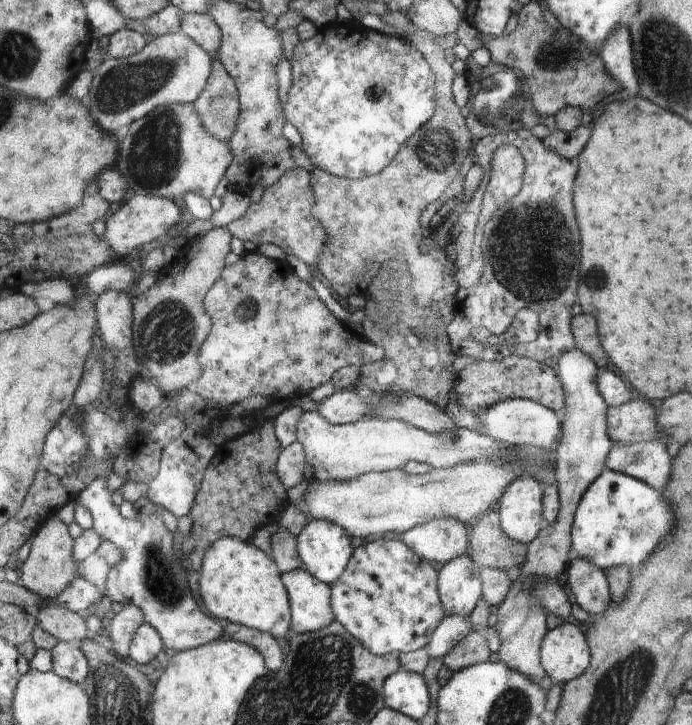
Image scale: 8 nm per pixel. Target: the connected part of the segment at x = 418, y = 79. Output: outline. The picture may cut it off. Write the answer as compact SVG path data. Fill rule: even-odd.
M357 20L334 21L333 23L320 28L317 34L305 41L299 42L295 47L294 56L291 62L292 86L289 93L288 101L285 103L285 117L291 122L302 134L303 150L316 166L316 169L328 171L331 175L346 178L362 178L376 174L384 170L392 158L398 154L398 150L404 146L404 142L412 136L418 128L424 126L430 118L433 117L437 110L437 104L434 104L434 73L429 62L426 62L425 56L421 51L414 50L412 44L408 44L389 37L378 31L367 28Z

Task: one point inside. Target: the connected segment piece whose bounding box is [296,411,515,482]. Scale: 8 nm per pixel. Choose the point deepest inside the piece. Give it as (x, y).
(343, 452)

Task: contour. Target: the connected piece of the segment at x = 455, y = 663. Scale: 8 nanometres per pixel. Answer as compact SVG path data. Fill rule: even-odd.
M470 631L458 642L456 648L445 654L443 664L455 673L468 669L469 666L486 662L488 658L490 658L490 650L484 636L478 631Z

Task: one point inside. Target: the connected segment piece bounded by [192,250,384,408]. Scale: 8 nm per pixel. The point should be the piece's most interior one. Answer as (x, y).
(271, 335)

